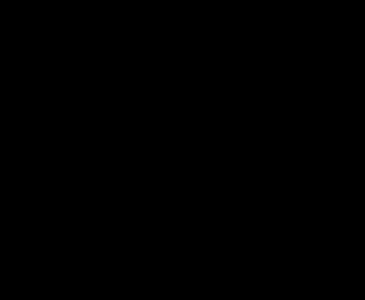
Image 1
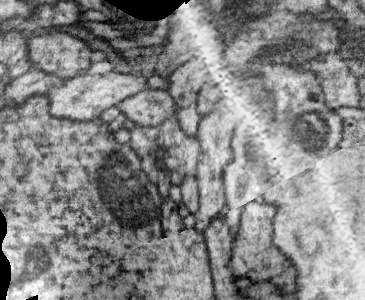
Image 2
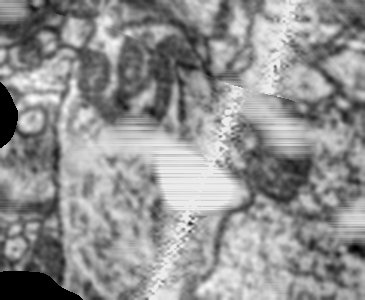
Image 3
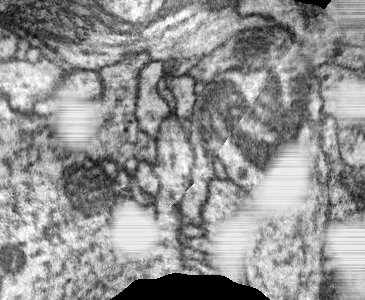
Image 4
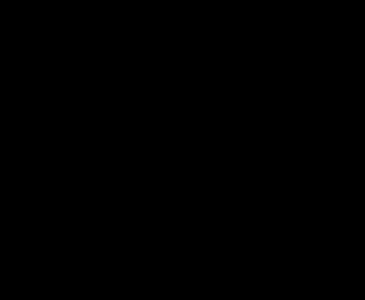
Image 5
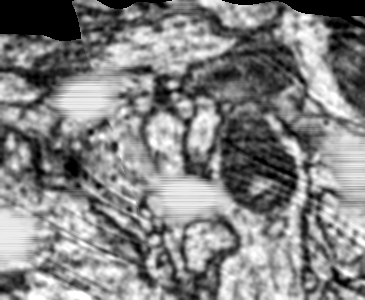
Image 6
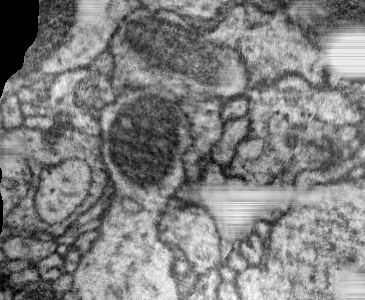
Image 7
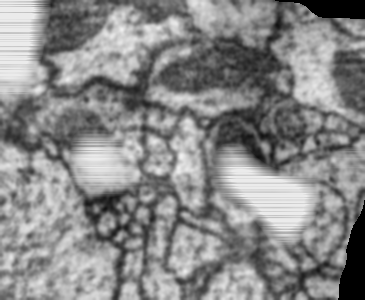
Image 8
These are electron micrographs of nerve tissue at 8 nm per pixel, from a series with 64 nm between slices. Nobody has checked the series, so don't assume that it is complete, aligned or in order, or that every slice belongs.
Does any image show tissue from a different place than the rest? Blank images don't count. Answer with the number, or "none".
none

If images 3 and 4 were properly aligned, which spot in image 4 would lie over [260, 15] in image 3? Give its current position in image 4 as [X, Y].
[153, 56]

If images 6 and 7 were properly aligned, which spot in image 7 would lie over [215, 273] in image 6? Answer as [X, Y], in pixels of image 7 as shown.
[183, 266]

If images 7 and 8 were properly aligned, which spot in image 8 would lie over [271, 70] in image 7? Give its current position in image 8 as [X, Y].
[127, 67]

